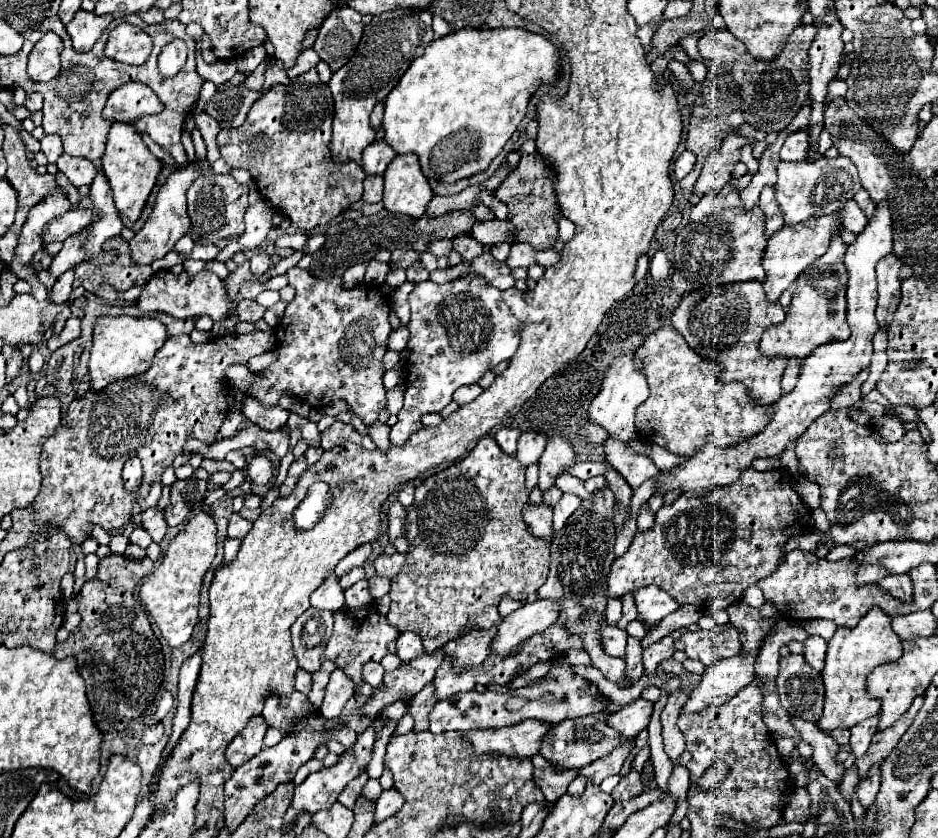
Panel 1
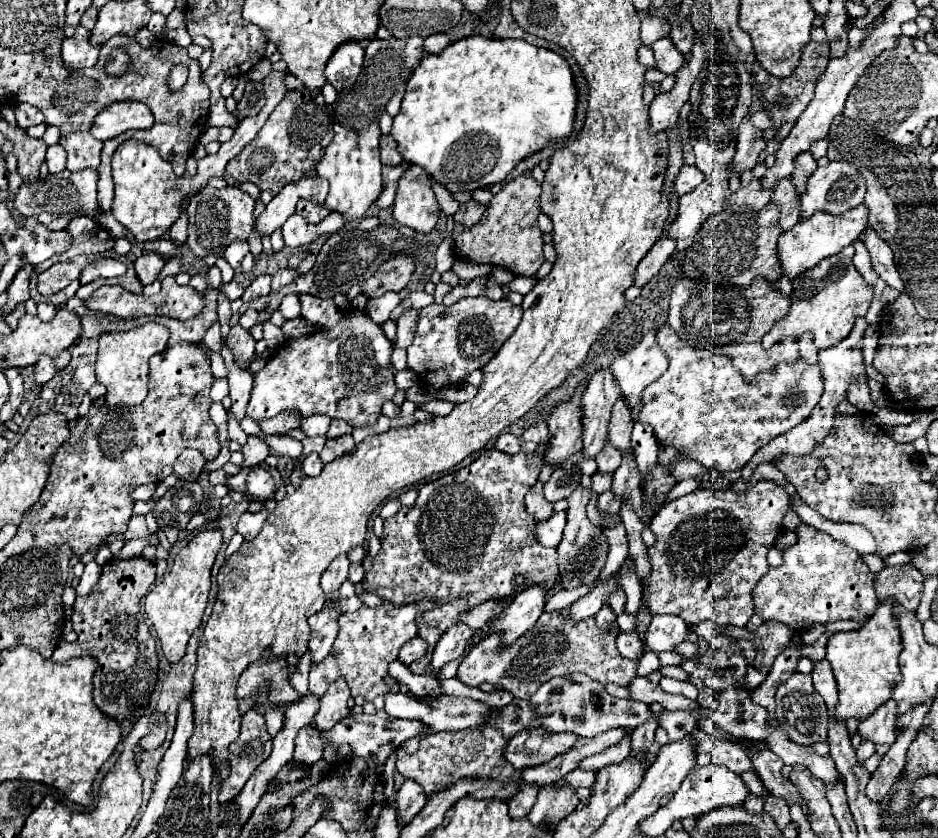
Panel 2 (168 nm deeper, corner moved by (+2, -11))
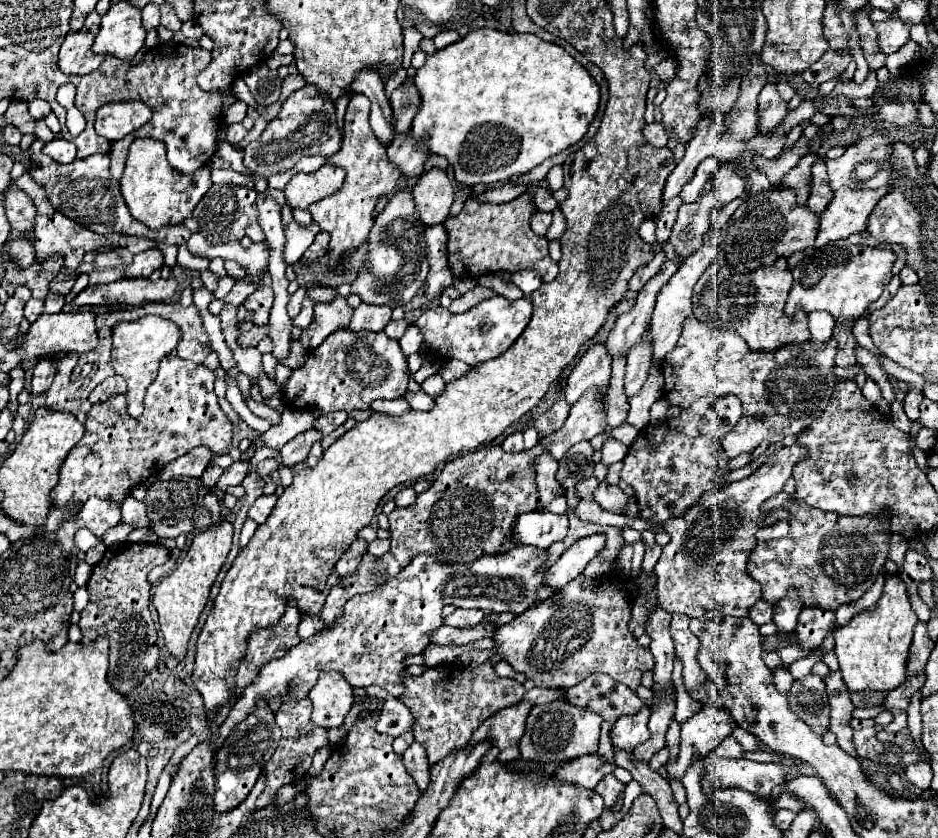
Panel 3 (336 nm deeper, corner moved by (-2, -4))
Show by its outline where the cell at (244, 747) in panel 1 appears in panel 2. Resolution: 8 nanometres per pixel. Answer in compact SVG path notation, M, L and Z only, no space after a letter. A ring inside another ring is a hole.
M249 710L241 722L241 734L231 744L231 758L229 758L229 778L221 784L219 802L227 802L241 792L245 780L251 776L253 768L265 760L271 752L271 736L265 730L265 718L257 716L257 712Z

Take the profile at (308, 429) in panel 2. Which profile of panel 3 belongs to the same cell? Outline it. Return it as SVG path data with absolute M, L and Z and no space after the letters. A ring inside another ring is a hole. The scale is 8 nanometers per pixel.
M285 409L279 423L273 425L269 431L261 433L251 447L241 453L241 461L251 461L253 459L253 451L257 447L271 447L271 449L281 449L287 441L291 441L297 433L309 431L313 427L313 413L307 409Z

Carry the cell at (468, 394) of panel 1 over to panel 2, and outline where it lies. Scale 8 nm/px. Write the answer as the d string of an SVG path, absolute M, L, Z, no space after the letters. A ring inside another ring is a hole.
M429 400L429 402L421 404L419 408L421 408L421 410L431 412L431 414L435 414L435 416L445 416L445 414L449 414L455 406L457 406L457 404L447 402L447 400Z

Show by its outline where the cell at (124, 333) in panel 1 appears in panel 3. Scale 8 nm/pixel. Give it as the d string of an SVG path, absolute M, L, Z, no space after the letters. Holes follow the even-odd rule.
M147 315L137 321L129 323L117 323L113 327L113 349L111 349L111 363L115 367L115 373L121 375L127 381L127 397L129 397L129 415L139 417L143 413L143 397L149 387L149 383L157 377L157 369L163 357L171 355L177 349L177 343L181 341L181 331L173 321L167 321L163 317Z

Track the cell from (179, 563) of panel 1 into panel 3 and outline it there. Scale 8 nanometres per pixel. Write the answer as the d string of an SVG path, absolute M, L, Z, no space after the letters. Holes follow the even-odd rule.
M227 521L217 525L215 529L195 535L183 563L169 577L165 577L155 589L153 607L159 613L159 627L161 627L163 639L165 639L167 649L179 661L185 659L189 637L191 637L191 633L199 621L199 615L209 599L209 591L211 591L211 585L215 583L215 577L221 571L223 563L227 561L227 555L231 551L231 543L233 543L233 525Z

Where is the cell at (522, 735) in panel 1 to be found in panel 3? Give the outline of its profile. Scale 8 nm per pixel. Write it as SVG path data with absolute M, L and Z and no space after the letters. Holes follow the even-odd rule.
M551 701L533 707L527 717L527 729L521 739L521 759L537 763L561 763L573 757L597 753L603 717L591 709L581 709L567 701Z

